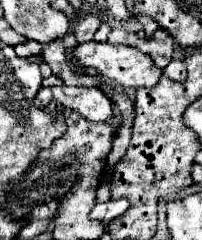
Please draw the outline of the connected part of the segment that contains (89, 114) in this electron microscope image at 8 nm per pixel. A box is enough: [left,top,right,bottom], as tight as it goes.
[51,86,113,122]

